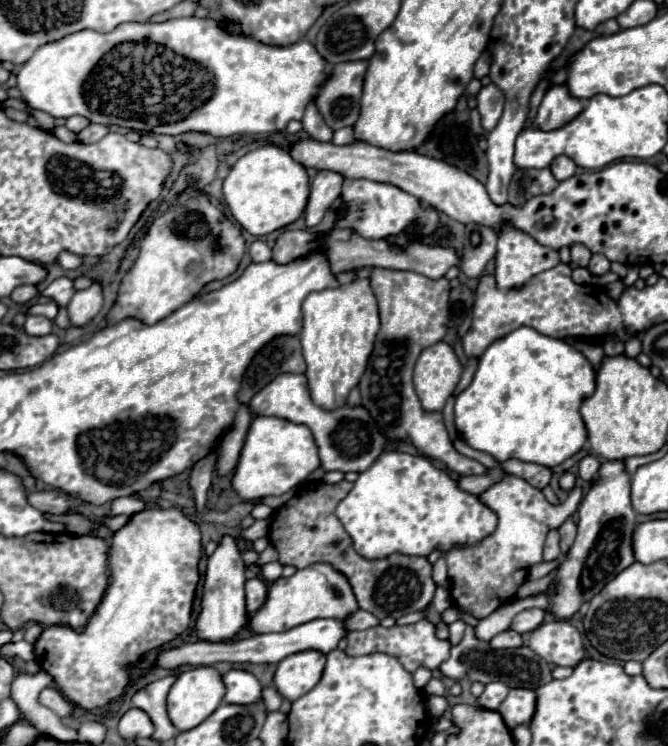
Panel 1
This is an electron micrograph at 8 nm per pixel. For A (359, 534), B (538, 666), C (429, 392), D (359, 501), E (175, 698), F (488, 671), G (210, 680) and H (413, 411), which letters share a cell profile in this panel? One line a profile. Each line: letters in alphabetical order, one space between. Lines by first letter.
A D
B F
C
E G
H

